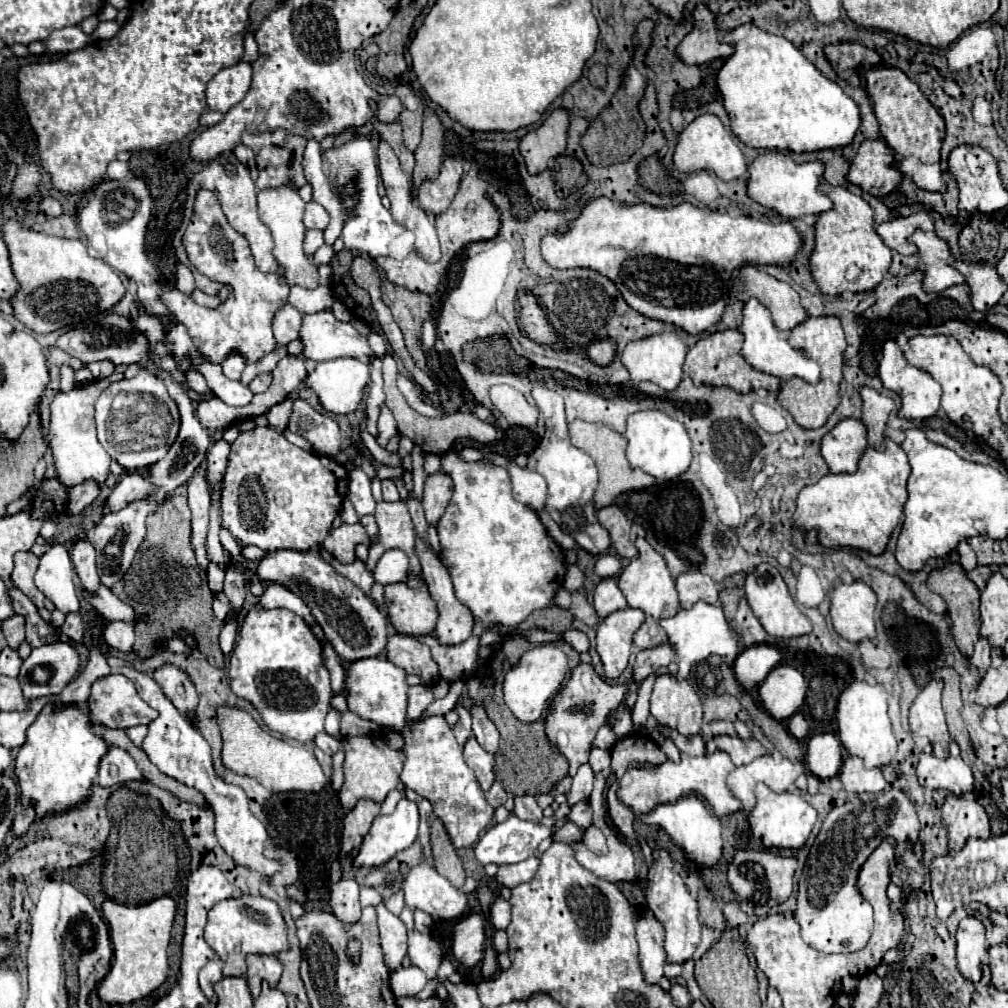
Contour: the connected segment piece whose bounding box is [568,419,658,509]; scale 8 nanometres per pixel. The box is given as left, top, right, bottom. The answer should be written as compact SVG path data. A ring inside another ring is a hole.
M576 419L568 425L570 431L570 439L574 445L578 445L582 451L586 451L590 457L594 457L596 465L598 465L598 473L600 473L600 483L598 489L594 493L594 503L596 509L602 509L606 505L612 505L614 499L624 493L624 491L632 491L632 489L646 489L652 487L654 483L658 483L652 475L644 473L644 471L634 471L630 469L628 461L626 461L626 437L622 433L618 433L616 429L604 425L604 423L588 423L582 419Z

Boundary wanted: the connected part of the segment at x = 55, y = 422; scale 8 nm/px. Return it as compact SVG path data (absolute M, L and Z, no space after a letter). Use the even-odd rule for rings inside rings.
M112 373L108 379L94 379L88 385L74 387L68 393L58 391L54 401L50 403L50 433L48 443L54 453L54 465L58 479L66 483L66 487L74 487L86 479L94 479L98 483L104 483L108 471L110 471L110 455L104 451L104 447L96 439L96 423L94 423L94 401L98 395L112 383L124 379L122 373Z

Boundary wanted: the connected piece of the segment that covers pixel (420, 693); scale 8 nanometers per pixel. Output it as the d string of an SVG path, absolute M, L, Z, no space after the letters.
M410 687L408 689L408 709L406 709L406 717L408 719L418 719L422 715L422 711L434 701L432 697L432 689L430 687Z

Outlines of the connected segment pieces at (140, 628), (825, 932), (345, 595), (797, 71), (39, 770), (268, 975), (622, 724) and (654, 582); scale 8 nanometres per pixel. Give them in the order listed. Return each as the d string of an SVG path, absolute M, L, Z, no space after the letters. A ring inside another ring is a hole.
M173 495L166 503L162 503L152 515L146 519L146 537L130 571L122 581L114 586L114 593L130 605L146 611L150 615L150 623L136 625L136 643L134 651L140 657L152 657L156 651L154 641L158 637L170 639L170 627L186 627L198 635L198 651L214 667L224 667L224 653L218 645L218 635L222 631L222 621L214 617L212 599L214 593L208 587L208 579L204 569L200 569L194 547L192 547L192 515L188 507L187 496Z
M884 791L870 803L844 803L834 807L810 849L808 863L798 881L798 909L794 917L808 945L826 945L826 953L848 953L866 947L872 927L872 905L856 887L860 867L886 839L918 839L916 809L904 791Z
M292 549L268 553L260 561L256 573L262 581L282 583L290 587L290 591L302 595L302 599L306 599L306 605L312 609L318 625L324 629L326 639L342 659L354 663L370 657L386 657L388 619L366 597L364 591L360 591L348 577L336 573L316 553Z
M752 23L740 25L734 31L722 37L722 43L730 43L734 47L734 55L724 63L718 73L718 89L724 97L724 107L730 115L730 127L736 137L748 147L762 149L778 149L778 151L820 151L820 149L838 149L852 143L856 137L862 117L860 107L852 101L838 83L830 81L822 75L812 61L808 61L802 51L786 37L778 37L758 29Z
M76 703L46 705L36 717L36 721L30 725L28 739L20 747L20 753L16 759L16 777L22 789L22 805L30 805L30 801L36 801L38 819L54 811L66 811L66 807L74 807L74 803L82 803L82 799L90 795L88 791L94 785L94 779L98 775L100 759L108 753L108 743L100 735L96 735L90 725L92 725L90 711L80 709Z
M248 955L246 963L248 963L246 979L254 997L258 997L264 979L270 983L270 987L278 985L282 975L282 963L278 961L276 955Z
M622 705L612 713L612 727L618 739L624 739L626 735L632 735L632 721L630 721L630 711L626 711Z
M638 539L636 547L638 547L640 555L636 559L632 559L624 567L624 571L618 577L618 587L624 593L624 597L626 597L630 607L638 607L638 609L642 609L646 613L644 625L634 635L634 645L638 649L648 649L648 647L652 647L652 637L656 637L656 633L658 633L658 643L666 641L666 635L664 635L664 631L660 629L658 623L662 619L674 617L678 613L678 609L680 609L680 601L678 601L674 579L672 579L672 575L670 575L670 571L666 567L664 557L660 553L656 553L652 549L652 545L648 541L644 541L644 539Z

